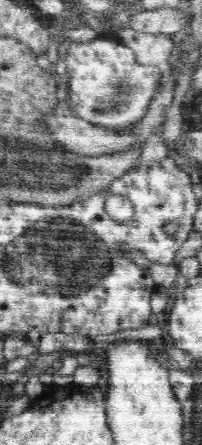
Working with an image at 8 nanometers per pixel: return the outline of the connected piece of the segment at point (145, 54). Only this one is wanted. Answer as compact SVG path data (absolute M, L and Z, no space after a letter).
M123 27L117 33L118 39L134 53L139 64L147 66L168 65L174 48L173 40L164 34L140 34L138 31Z

